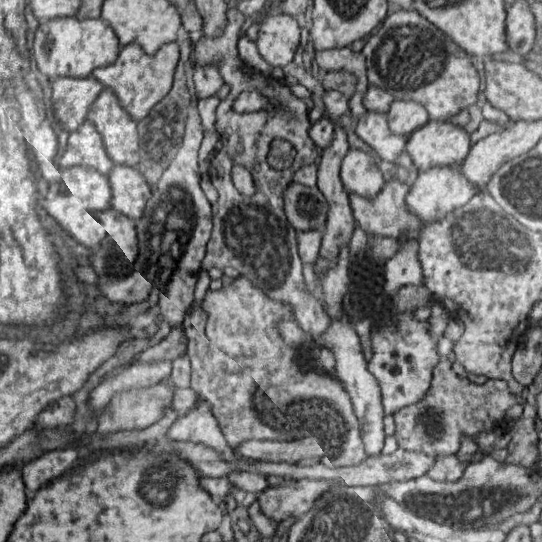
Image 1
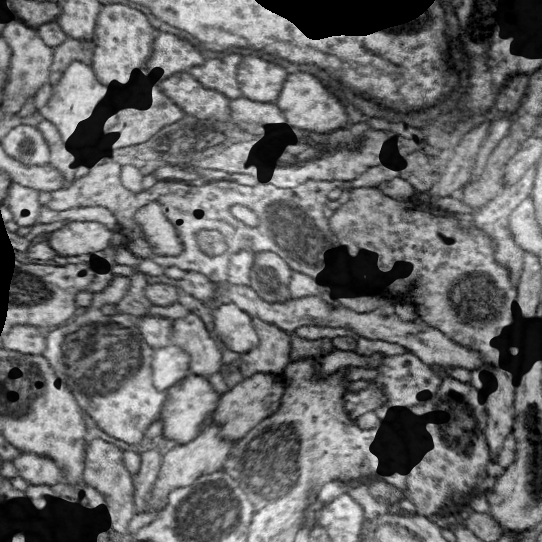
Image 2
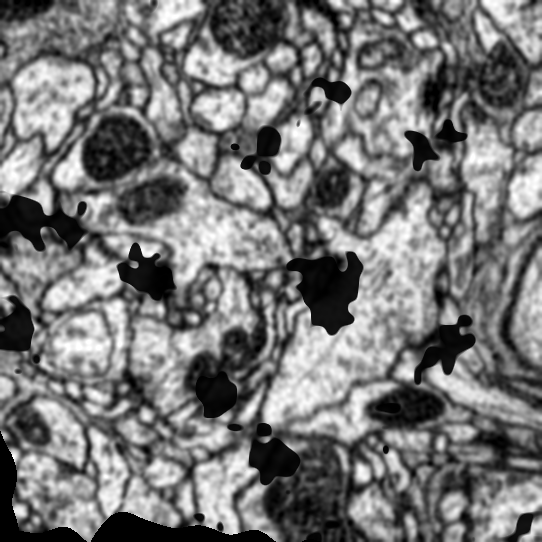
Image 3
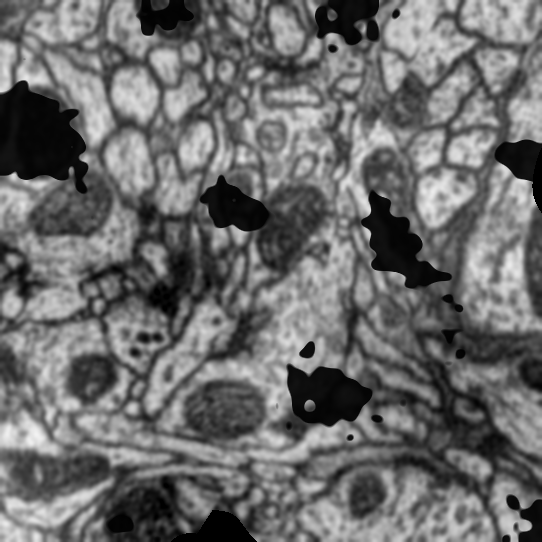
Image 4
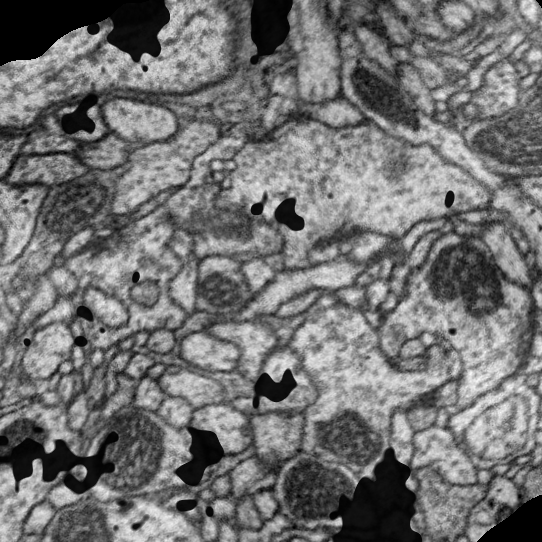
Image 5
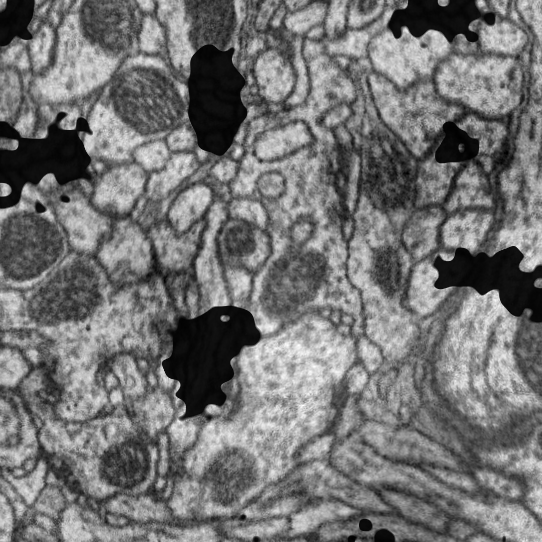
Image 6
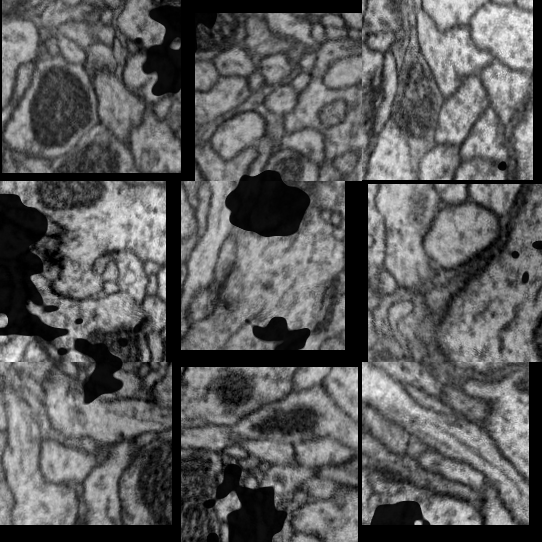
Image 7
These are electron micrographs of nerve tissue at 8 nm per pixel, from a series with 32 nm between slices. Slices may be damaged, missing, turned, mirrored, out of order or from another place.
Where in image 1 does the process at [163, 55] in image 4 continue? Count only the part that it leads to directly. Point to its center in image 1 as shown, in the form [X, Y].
[404, 118]

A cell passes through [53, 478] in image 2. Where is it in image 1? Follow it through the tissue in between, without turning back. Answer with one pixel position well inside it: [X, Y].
[520, 25]

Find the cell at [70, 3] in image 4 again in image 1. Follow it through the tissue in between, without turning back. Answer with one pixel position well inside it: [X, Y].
[521, 94]

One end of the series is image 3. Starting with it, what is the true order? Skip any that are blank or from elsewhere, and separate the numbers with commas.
3, 5, 7, 6, 2, 4, 1

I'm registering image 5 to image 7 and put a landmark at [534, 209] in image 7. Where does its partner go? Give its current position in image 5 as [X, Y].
[72, 85]

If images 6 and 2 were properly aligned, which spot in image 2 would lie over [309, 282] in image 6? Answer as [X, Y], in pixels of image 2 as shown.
[297, 222]

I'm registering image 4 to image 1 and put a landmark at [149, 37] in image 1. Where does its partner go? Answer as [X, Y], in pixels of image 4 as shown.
[413, 42]

